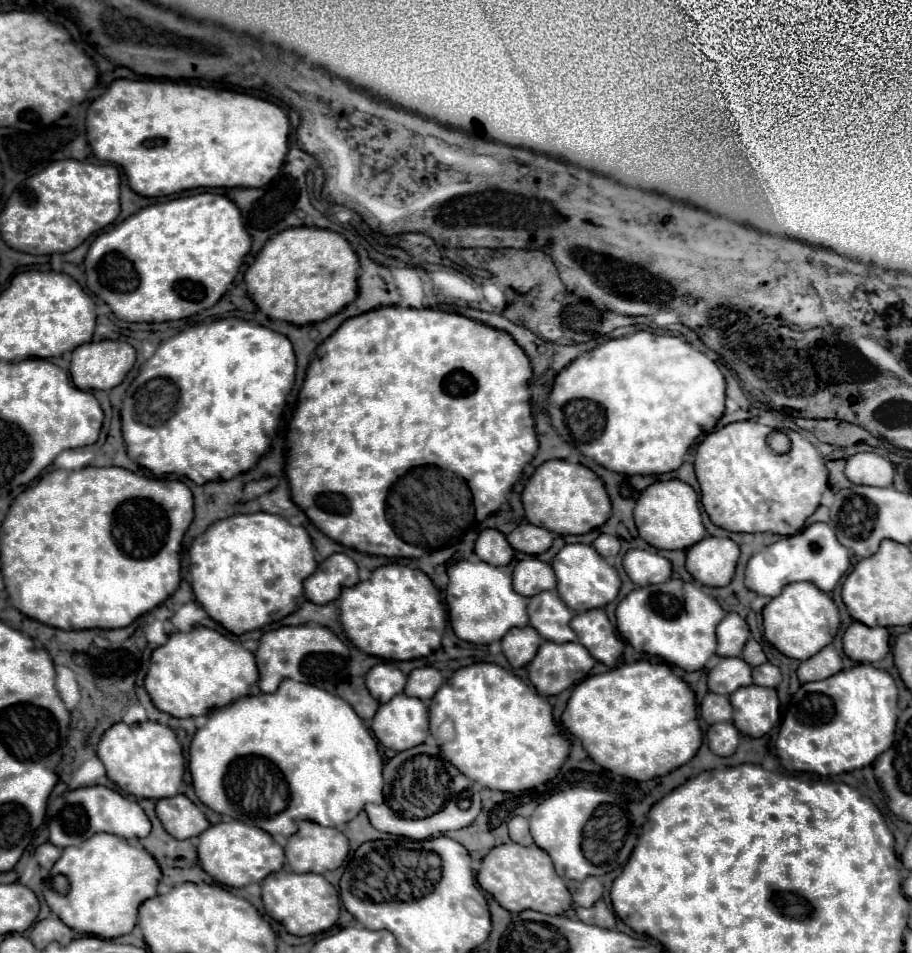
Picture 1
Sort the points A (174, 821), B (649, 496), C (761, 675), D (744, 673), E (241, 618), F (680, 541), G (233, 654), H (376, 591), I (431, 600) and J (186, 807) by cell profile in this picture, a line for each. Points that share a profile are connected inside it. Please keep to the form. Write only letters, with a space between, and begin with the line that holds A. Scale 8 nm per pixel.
A J
B F
C
D
E
G
H I

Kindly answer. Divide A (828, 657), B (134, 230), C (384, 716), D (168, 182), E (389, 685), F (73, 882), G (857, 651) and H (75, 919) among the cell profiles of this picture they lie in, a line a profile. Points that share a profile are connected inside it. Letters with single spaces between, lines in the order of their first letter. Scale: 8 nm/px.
A
B
C
D
E
F H
G

